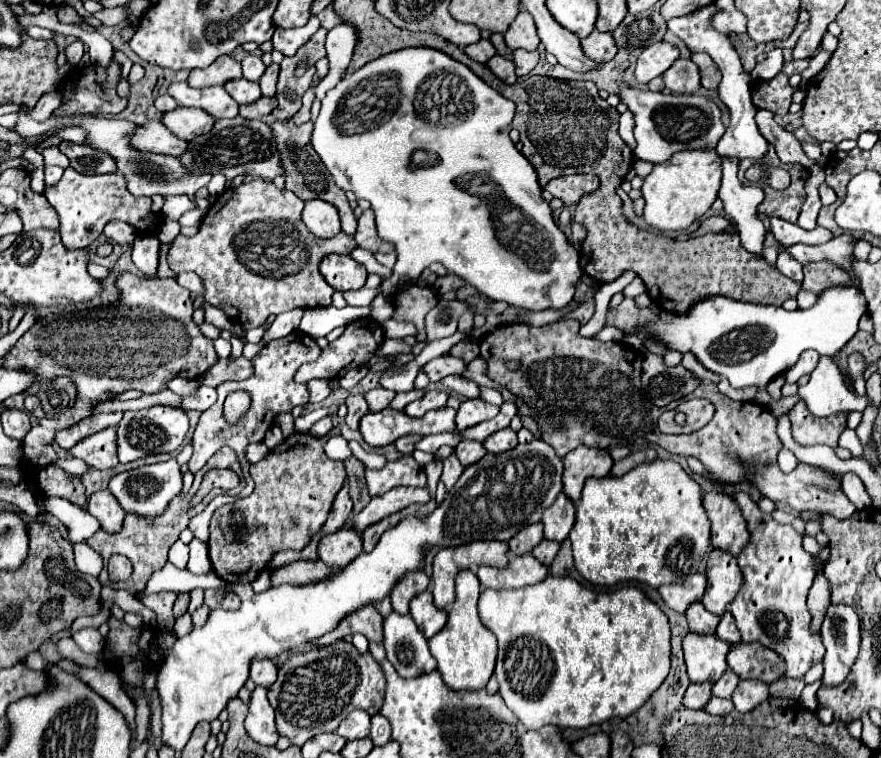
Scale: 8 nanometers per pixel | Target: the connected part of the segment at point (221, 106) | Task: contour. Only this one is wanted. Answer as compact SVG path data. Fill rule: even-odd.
M172 83L168 93L178 101L178 105L204 109L216 119L222 119L222 117L232 119L238 115L238 103L226 93L222 85L214 85L206 89L192 89L188 83Z

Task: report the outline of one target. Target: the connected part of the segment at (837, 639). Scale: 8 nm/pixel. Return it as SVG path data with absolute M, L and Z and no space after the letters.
M830 603L820 637L826 649L824 655L824 687L838 687L848 677L860 649L860 619L850 605Z

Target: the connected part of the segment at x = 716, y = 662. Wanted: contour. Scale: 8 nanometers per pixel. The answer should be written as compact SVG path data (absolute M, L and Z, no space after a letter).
M688 633L684 637L684 659L688 667L688 677L692 683L716 683L720 675L728 669L726 655L730 643L716 639L716 635L700 635Z

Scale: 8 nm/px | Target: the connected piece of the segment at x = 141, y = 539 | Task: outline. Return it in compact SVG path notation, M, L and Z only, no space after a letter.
M172 501L168 505L168 511L156 519L142 519L134 513L126 513L126 519L124 519L124 527L120 533L106 533L106 531L98 531L96 535L92 535L92 539L88 539L86 543L98 551L102 555L104 561L110 559L110 555L114 553L120 553L120 555L126 555L130 561L132 561L132 567L134 567L134 573L128 581L122 581L122 583L108 583L106 581L106 575L102 573L100 575L100 581L102 585L110 585L110 587L116 587L116 589L126 589L130 591L132 595L136 595L140 589L144 589L146 581L150 579L150 575L158 569L164 567L166 559L168 559L168 549L170 545L178 539L180 531L186 527L186 523L180 519L180 503L178 501Z

